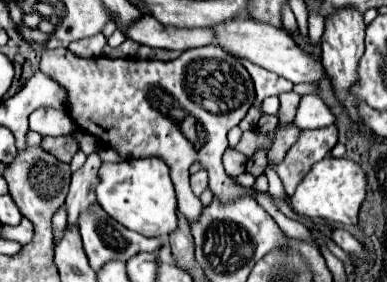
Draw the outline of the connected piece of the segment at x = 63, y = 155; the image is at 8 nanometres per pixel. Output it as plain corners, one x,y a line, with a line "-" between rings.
45,136
43,142
41,142
41,148
45,152
53,154
59,162
65,162
65,164
69,164
71,158
73,158
73,154
79,150
75,136
59,136
59,138

